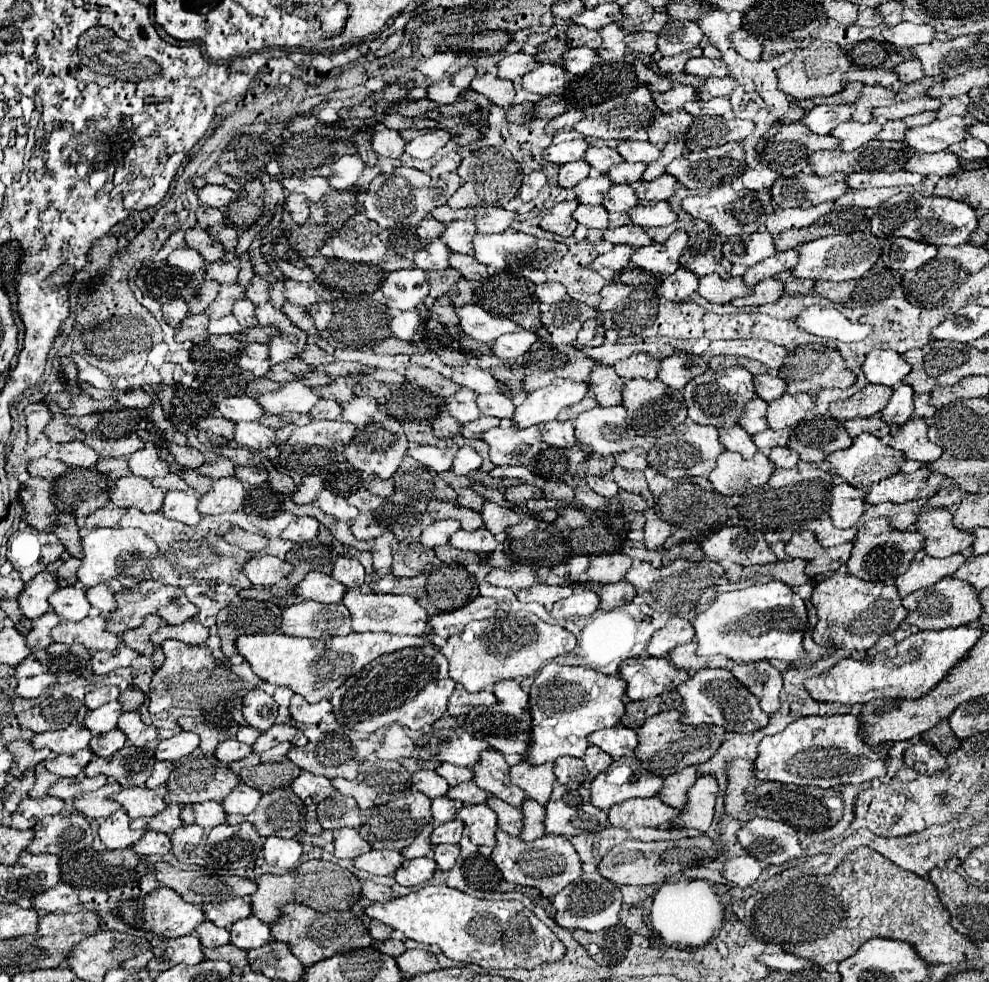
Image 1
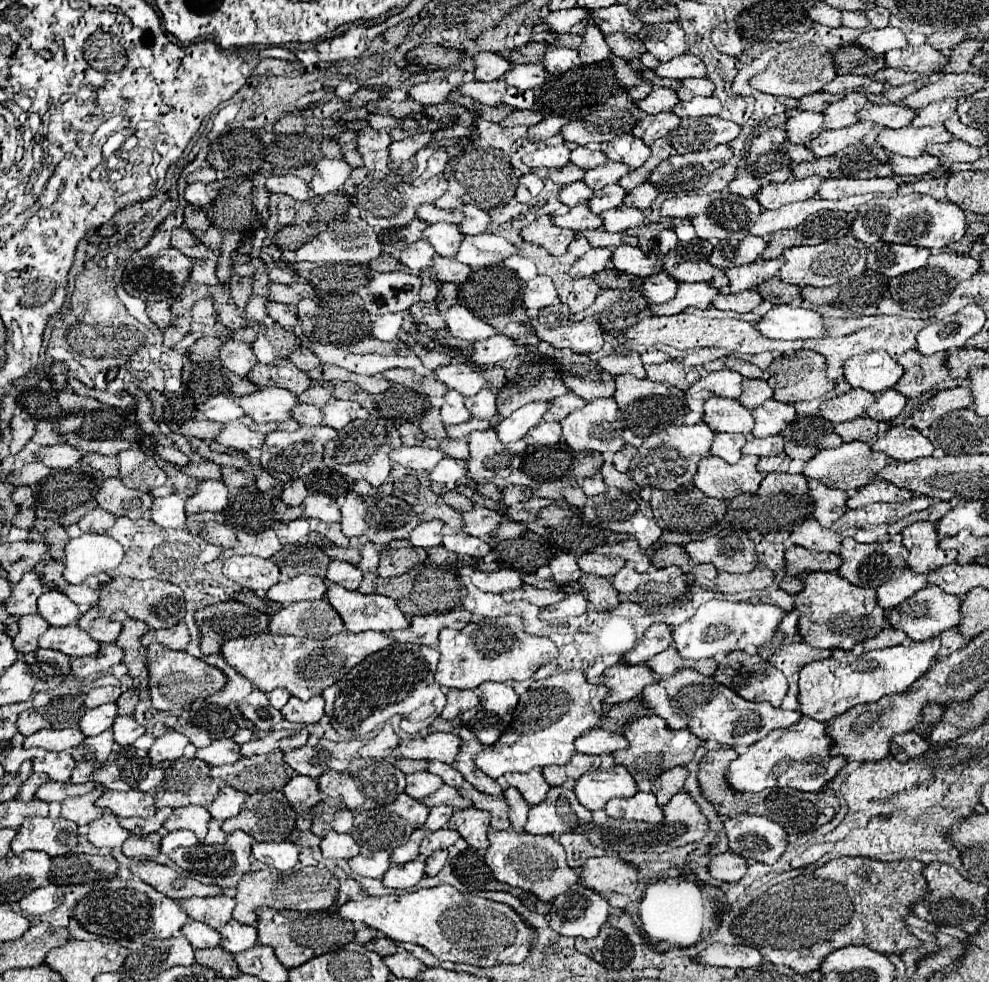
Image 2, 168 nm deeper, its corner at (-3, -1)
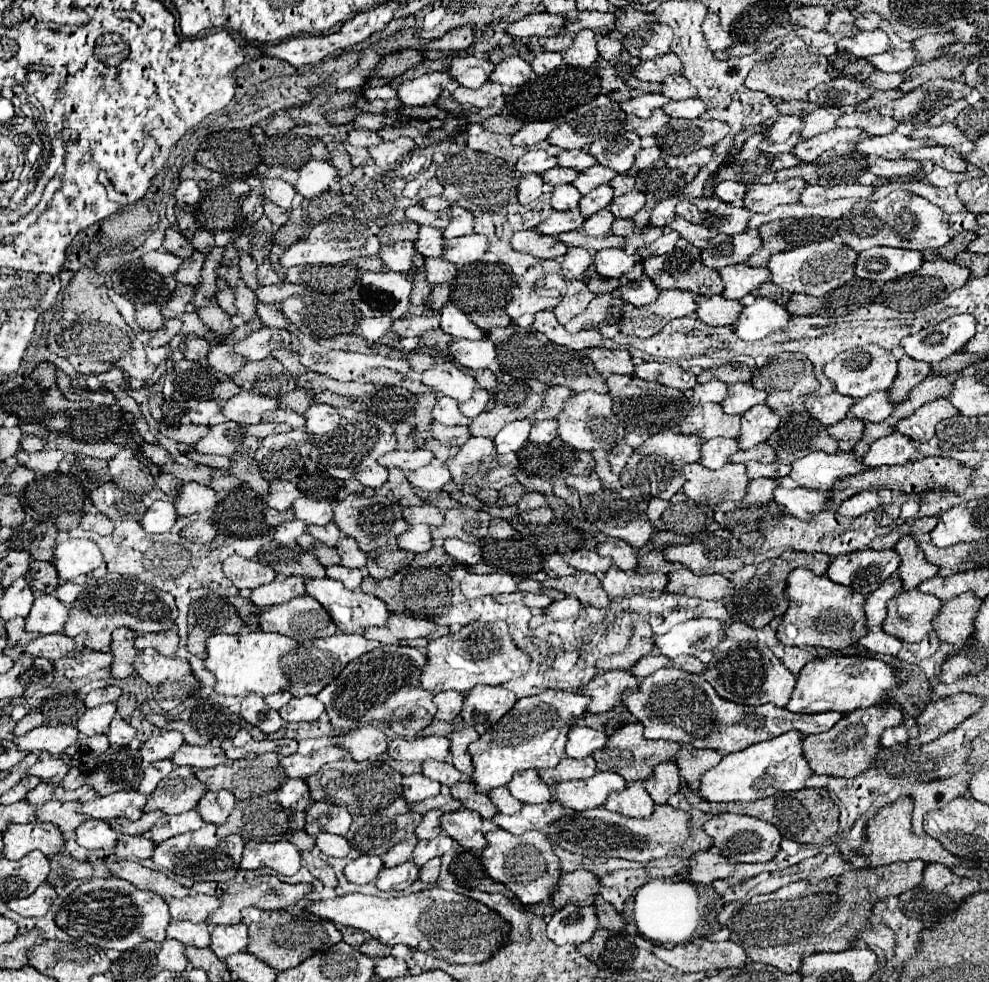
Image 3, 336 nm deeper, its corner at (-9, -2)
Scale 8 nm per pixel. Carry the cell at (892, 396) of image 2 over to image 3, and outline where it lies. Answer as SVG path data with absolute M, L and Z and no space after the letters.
M872 392L856 400L848 416L860 418L864 422L882 422L884 418L888 418L888 414L892 414L892 406L894 404L888 400L886 392Z

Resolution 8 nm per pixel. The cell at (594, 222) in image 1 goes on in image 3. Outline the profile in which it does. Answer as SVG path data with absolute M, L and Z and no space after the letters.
M570 210L570 212L552 212L546 220L538 224L538 232L546 236L558 236L568 230L578 230L580 222L584 222L584 216L580 210Z

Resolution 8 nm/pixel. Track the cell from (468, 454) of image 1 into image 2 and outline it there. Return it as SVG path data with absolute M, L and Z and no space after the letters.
M444 457L438 463L438 467L434 471L430 471L430 479L452 489L452 487L456 487L458 479L466 477L466 473L468 473L468 469L466 469L466 463L464 461L452 459L452 457Z

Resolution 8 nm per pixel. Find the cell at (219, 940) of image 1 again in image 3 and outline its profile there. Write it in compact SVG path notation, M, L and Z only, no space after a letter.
M172 920L166 928L168 938L174 938L182 942L184 946L196 946L196 948L206 948L210 942L210 932L206 922L188 922L188 920Z

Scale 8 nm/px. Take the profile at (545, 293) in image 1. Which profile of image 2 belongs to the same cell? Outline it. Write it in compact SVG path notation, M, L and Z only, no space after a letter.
M538 275L536 279L526 283L522 303L526 309L542 309L542 307L552 305L556 299L558 299L558 291L554 283L548 277Z

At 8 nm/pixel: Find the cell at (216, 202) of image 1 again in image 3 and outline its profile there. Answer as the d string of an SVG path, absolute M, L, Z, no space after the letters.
M180 180L174 196L176 196L178 202L196 204L202 198L202 192L200 192L200 188L198 188L198 184L194 180Z

